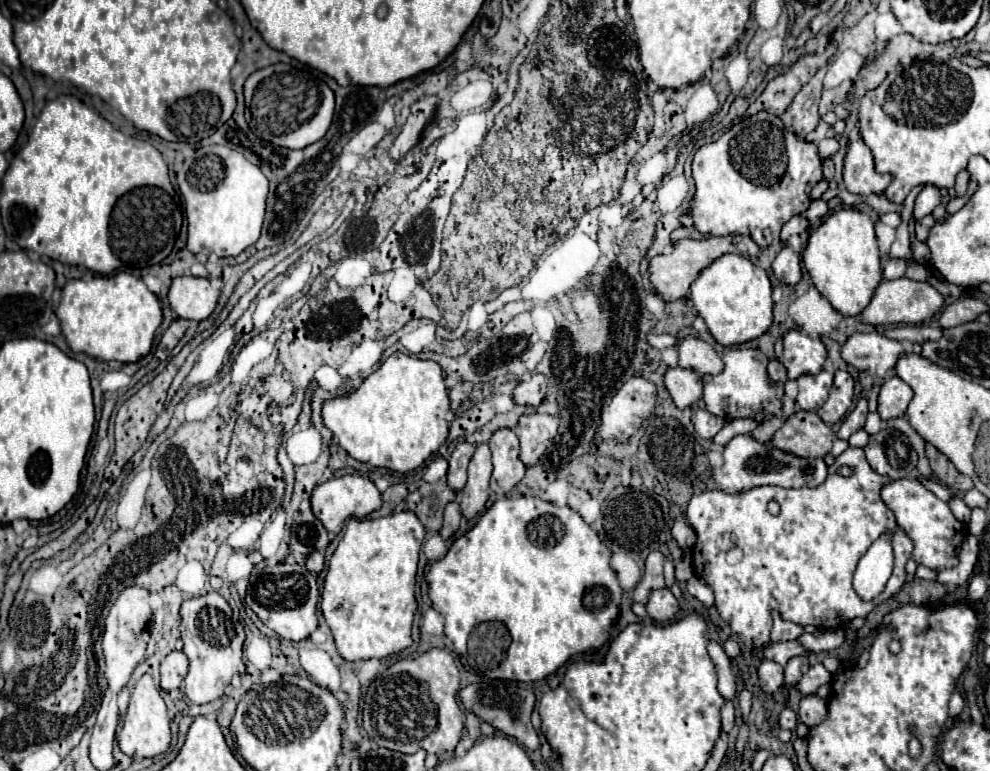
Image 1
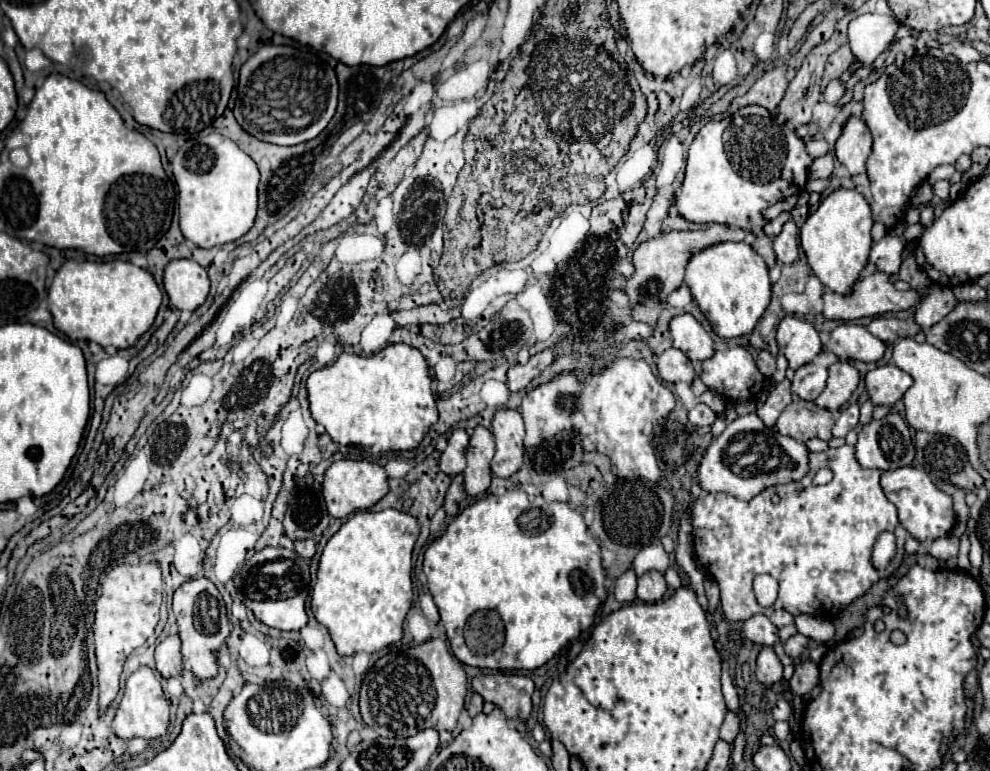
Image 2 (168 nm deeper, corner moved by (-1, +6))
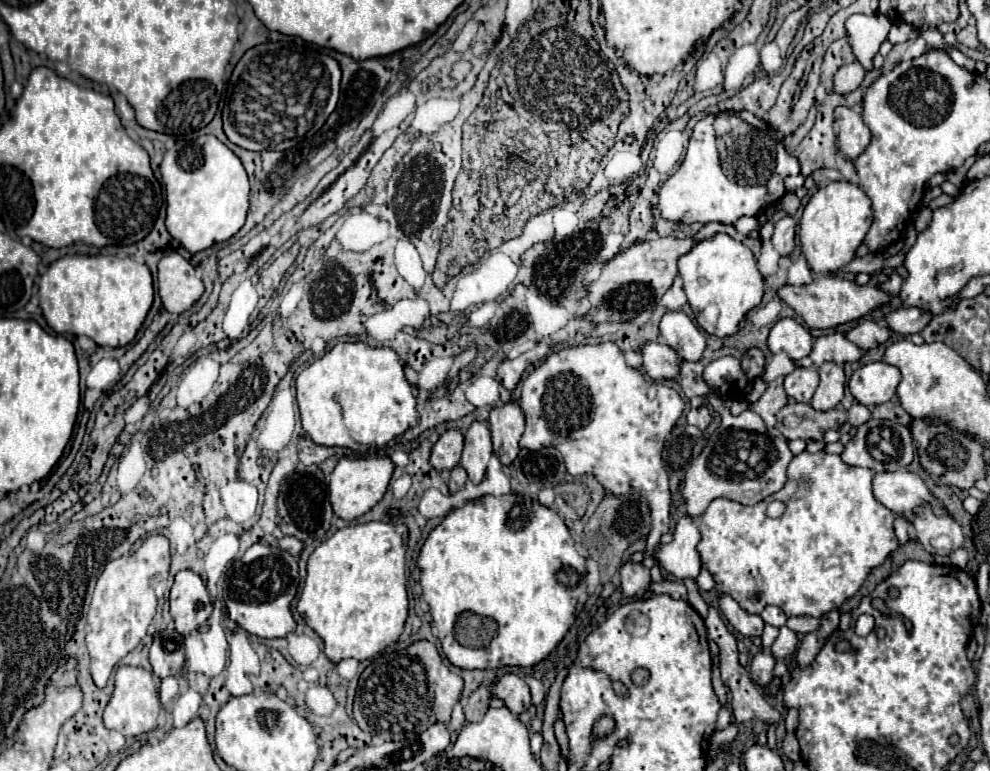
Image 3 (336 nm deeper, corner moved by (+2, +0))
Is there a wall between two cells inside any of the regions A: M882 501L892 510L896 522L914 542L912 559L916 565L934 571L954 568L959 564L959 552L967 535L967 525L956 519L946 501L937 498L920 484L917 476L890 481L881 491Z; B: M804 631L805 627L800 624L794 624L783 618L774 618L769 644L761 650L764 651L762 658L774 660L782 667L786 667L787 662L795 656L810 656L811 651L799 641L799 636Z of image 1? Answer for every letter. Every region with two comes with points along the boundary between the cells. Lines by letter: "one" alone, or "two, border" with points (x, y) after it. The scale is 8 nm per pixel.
A: one
B: two, border (798, 640), (790, 639), (769, 644)

